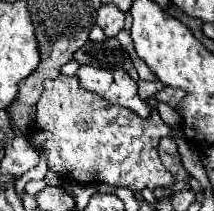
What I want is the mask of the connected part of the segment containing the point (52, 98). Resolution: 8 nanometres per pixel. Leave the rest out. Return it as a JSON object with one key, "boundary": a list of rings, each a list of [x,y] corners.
{"boundary":[[[67,75],[45,81],[43,95],[37,101],[35,129],[29,133],[37,153],[61,177],[77,183],[107,183],[131,191],[167,189],[176,181],[163,167],[157,151],[159,139],[165,135],[173,135],[173,129],[161,119],[157,109],[147,119],[141,119],[133,111],[81,89],[77,77]]]}

